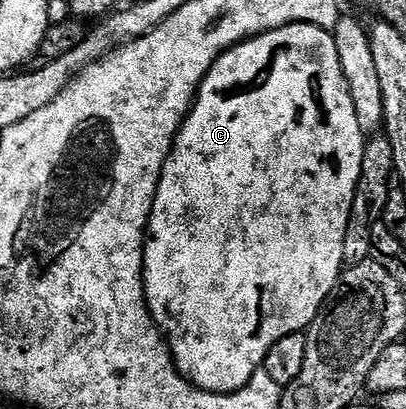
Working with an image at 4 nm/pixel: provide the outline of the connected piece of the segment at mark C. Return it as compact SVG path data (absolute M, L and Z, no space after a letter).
M288 24L261 36L242 40L234 48L222 52L221 57L213 63L188 116L181 123L161 171L149 215L143 273L149 313L169 345L177 371L196 388L203 392L239 392L264 365L267 350L271 350L279 338L308 329L346 267L343 238L347 234L351 202L355 198L355 186L363 166L366 139L366 133L359 130L359 118L355 118L347 78L343 78L343 66L339 66L339 50L335 50L335 38L328 28L314 24Z

